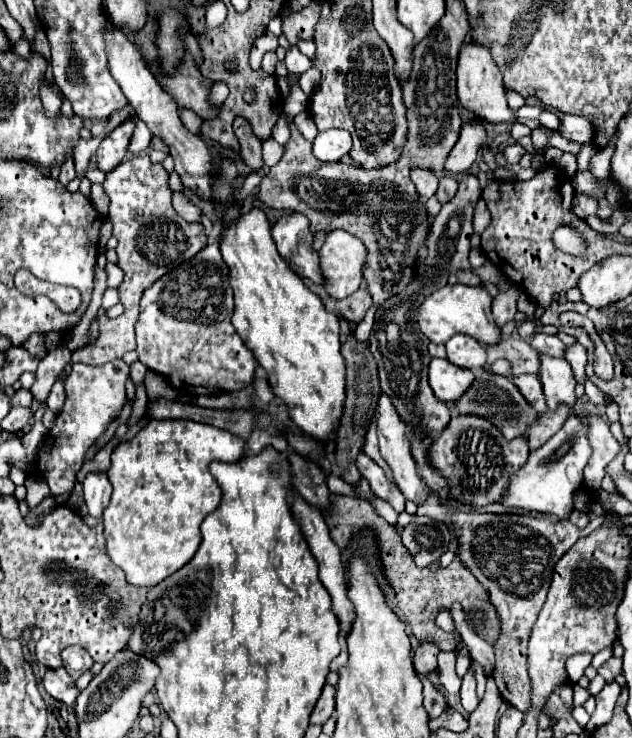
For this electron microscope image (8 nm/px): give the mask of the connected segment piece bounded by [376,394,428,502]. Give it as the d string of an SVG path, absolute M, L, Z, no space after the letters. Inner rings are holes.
M380 394L378 398L378 406L376 406L376 430L378 430L378 440L380 440L380 454L382 458L390 464L392 472L394 472L394 482L396 486L400 488L400 492L404 494L406 500L420 500L420 498L428 498L426 490L424 490L424 484L422 484L422 478L418 476L418 470L416 470L416 462L410 454L410 440L408 440L408 434L406 434L406 424L400 420L398 412L394 410L390 398L386 394Z

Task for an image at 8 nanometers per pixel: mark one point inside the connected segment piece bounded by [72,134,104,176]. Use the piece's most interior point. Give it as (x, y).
(84, 151)

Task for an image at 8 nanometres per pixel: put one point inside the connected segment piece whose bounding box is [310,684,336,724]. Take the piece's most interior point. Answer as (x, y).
(325, 706)

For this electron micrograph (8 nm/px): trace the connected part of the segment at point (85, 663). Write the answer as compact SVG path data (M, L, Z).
M70 646L70 648L66 648L66 650L62 652L62 662L64 662L66 672L74 678L74 681L78 679L78 676L80 676L82 672L86 672L86 670L90 668L90 664L94 664L92 658L88 656L88 652L86 652L84 648L80 648L80 646Z

